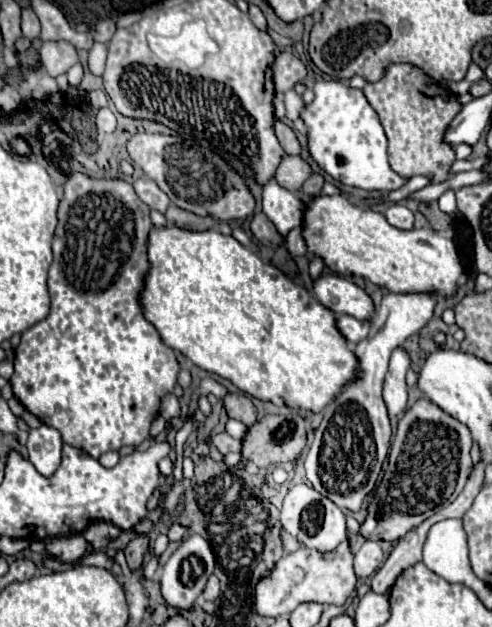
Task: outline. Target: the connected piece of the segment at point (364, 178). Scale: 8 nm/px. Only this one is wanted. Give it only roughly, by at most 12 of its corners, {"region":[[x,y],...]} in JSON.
{"region":[[316,80],[300,118],[310,158],[344,186],[386,192],[384,128],[362,90]]}

